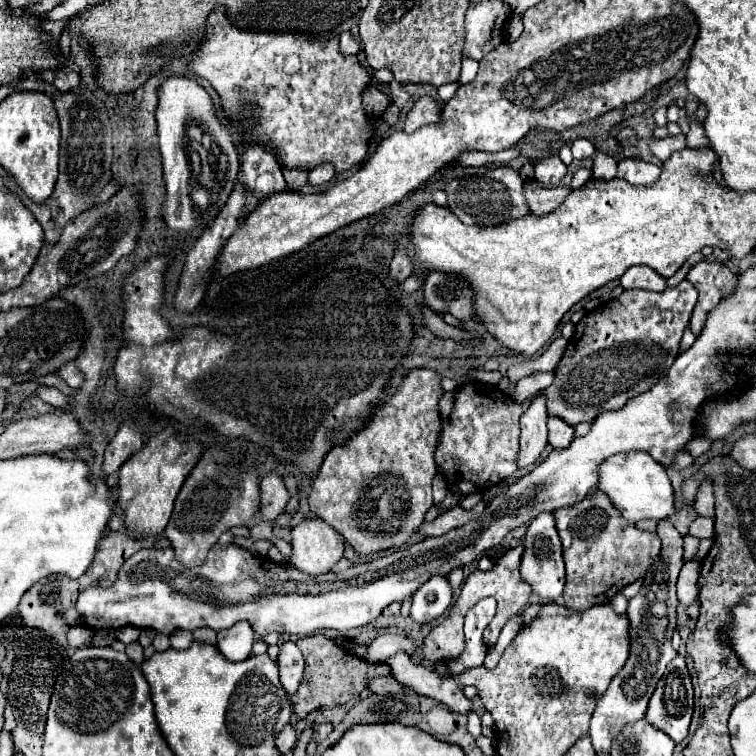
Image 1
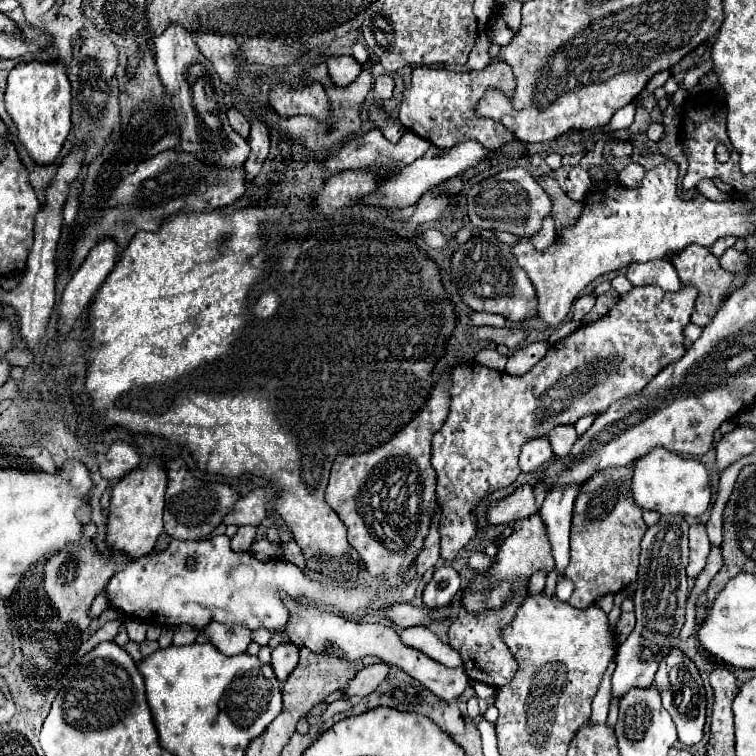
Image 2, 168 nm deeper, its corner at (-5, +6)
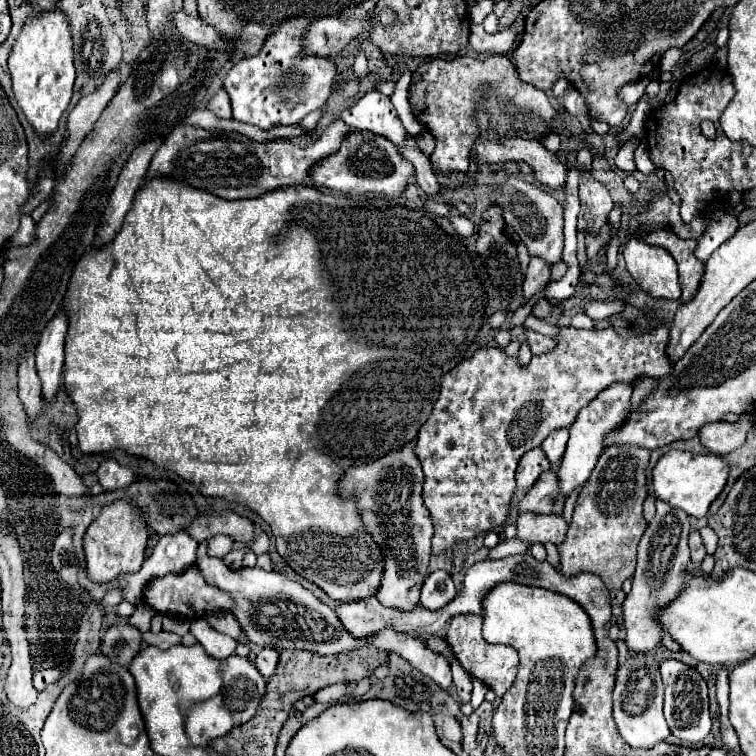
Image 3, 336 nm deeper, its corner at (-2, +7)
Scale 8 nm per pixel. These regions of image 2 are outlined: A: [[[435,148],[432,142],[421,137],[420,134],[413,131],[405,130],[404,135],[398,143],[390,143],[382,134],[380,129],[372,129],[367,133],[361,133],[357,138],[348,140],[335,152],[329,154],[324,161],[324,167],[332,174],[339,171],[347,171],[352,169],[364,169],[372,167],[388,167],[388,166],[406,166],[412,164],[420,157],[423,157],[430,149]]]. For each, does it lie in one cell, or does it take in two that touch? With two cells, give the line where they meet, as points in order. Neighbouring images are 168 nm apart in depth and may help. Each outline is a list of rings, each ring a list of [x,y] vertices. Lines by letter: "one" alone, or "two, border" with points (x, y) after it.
A: one

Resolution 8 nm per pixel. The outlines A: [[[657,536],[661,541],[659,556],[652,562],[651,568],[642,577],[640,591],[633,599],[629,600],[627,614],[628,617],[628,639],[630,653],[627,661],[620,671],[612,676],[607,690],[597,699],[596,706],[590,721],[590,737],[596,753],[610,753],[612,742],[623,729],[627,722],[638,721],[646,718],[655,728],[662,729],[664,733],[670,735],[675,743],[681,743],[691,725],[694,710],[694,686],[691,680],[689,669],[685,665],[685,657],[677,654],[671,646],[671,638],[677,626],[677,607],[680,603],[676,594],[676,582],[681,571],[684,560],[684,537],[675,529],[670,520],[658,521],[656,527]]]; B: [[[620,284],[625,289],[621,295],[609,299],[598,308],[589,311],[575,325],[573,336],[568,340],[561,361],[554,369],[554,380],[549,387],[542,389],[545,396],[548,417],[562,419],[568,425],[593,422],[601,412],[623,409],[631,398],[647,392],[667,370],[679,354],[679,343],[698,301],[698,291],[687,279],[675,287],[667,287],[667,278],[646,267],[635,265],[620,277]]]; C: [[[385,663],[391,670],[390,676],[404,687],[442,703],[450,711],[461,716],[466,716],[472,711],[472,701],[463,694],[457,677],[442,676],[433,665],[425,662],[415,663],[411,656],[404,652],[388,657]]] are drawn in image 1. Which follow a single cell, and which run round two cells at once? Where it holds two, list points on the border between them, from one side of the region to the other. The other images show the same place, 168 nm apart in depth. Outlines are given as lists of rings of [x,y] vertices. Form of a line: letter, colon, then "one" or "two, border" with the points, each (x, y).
A: two, border (676, 653), (664, 668), (655, 685), (644, 712), (645, 717)
B: two, border (667, 288), (660, 291), (643, 288), (627, 288), (625, 290)
C: one

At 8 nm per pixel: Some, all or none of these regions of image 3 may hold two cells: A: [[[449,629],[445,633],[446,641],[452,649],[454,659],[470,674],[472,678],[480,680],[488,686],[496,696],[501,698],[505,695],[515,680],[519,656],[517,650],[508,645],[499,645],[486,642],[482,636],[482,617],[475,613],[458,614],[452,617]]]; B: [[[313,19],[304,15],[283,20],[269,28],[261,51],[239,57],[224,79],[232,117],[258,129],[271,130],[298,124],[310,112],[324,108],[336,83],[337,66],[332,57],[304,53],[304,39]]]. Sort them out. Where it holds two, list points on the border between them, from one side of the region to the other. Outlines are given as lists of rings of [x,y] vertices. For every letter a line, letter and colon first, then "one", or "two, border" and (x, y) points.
A: one
B: one

